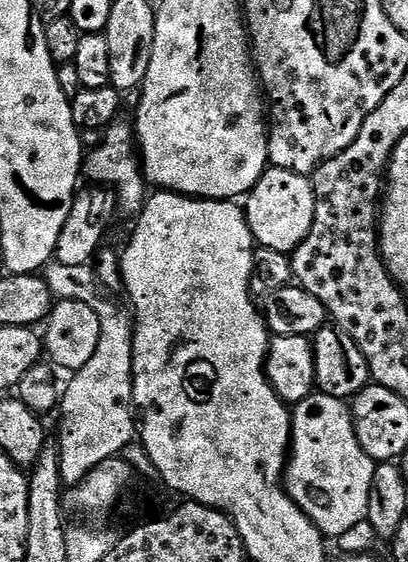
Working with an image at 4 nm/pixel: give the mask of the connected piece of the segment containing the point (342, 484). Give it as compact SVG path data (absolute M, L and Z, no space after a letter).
M315 392L293 407L292 437L284 485L290 499L313 520L318 531L327 539L342 538L349 530L367 521L375 467L374 459L368 456L368 452L364 452L360 444L358 427L347 399Z

